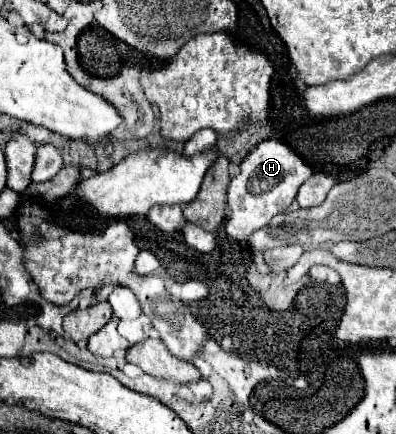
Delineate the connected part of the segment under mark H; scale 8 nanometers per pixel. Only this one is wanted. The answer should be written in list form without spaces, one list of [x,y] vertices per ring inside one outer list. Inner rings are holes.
[[[277,139],[261,141],[249,155],[241,161],[241,171],[231,179],[227,191],[227,203],[231,207],[231,217],[225,223],[225,231],[235,241],[247,241],[257,229],[267,227],[269,221],[283,213],[297,197],[299,187],[313,175],[313,169],[301,161],[287,145]]]

